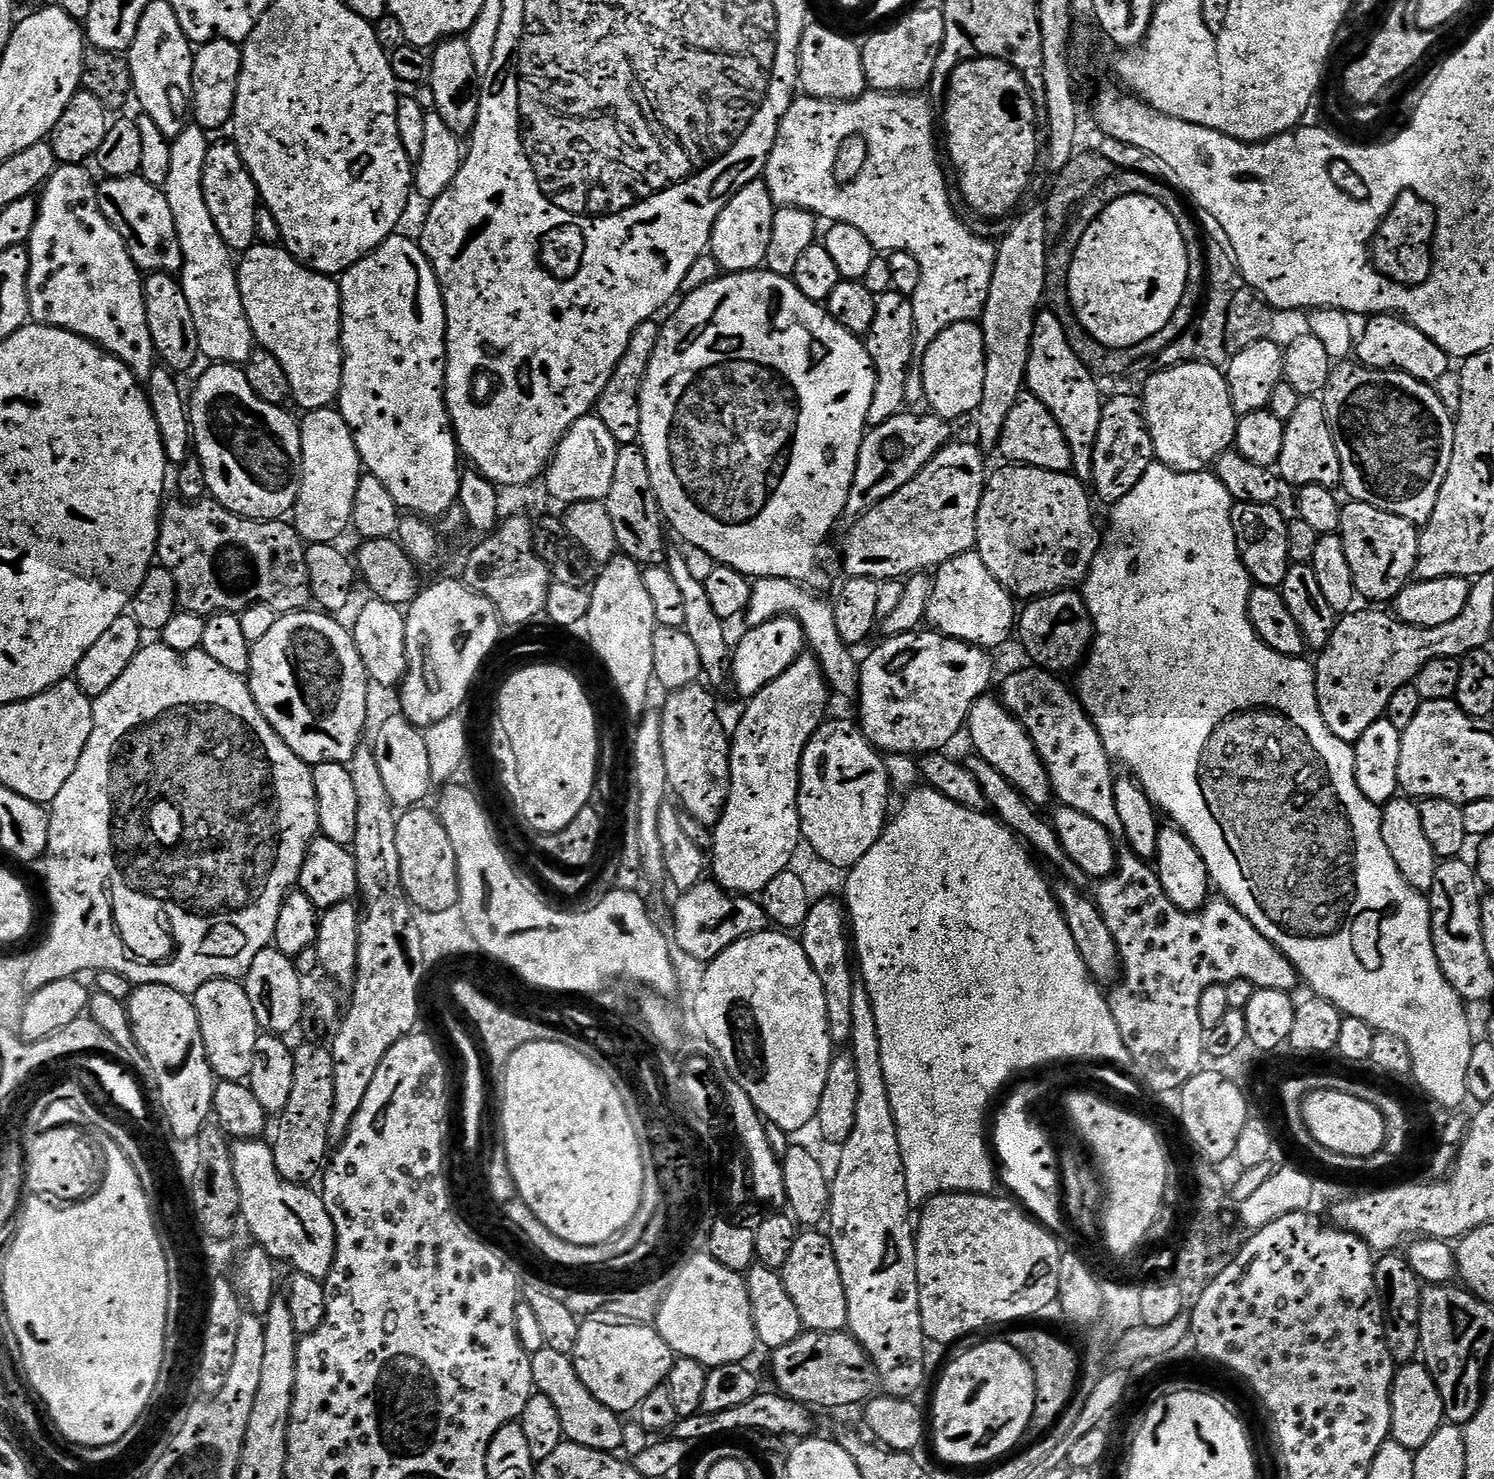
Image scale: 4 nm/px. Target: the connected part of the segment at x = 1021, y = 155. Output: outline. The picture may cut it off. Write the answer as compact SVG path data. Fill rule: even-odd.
M986 58L964 60L955 68L945 92L942 126L946 128L946 148L958 172L960 190L967 204L992 218L1006 215L1014 209L1030 186L1038 162L1038 130L1036 116L1040 114L1035 93L1027 77L1013 64L1002 59Z

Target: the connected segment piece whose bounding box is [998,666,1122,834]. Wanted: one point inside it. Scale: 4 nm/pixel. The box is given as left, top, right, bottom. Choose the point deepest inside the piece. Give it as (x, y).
(1079, 767)

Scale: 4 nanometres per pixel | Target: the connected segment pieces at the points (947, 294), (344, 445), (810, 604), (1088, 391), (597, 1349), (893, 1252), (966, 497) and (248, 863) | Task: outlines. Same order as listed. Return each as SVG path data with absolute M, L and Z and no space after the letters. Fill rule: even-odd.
M865 91L864 95L856 100L823 100L813 96L797 95L792 101L790 110L780 120L778 134L774 146L770 150L770 158L764 167L762 177L767 184L772 203L785 208L801 208L807 212L813 212L821 221L828 220L832 224L849 224L858 226L866 238L870 238L873 248L883 250L885 253L909 252L918 258L918 266L922 266L922 282L918 290L911 296L914 306L914 326L916 327L916 347L923 350L942 334L950 326L958 322L967 320L976 322L984 315L986 298L990 294L990 278L994 274L994 262L996 261L997 245L991 244L988 240L983 240L980 236L975 236L962 221L956 217L956 212L952 209L952 204L948 201L948 180L944 177L944 168L940 165L940 156L936 153L936 126L938 130L938 116L932 113L933 105L927 99L923 100L920 94L901 94L898 92L874 92Z
M335 407L304 412L299 426L302 438L302 482L294 509L294 527L301 540L308 544L331 544L339 541L338 538L344 531L349 531L352 522L354 494L358 494L358 482L362 475L358 446L346 418L342 418L342 414Z
M761 577L752 585L750 602L746 613L749 625L766 624L779 616L790 616L797 620L804 630L805 641L820 662L820 669L828 681L829 689L840 696L855 697L860 691L860 664L852 657L853 649L842 642L838 625L834 623L834 610L823 595L815 595L795 580Z
M1041 311L1036 317L1032 335L1026 388L1031 395L1038 398L1038 402L1042 402L1042 406L1046 406L1046 410L1050 410L1050 414L1058 422L1070 446L1071 471L1077 480L1085 482L1092 479L1094 442L1098 438L1098 426L1102 426L1105 401L1096 384L1099 384L1097 377L1086 370L1078 354L1070 350L1070 341L1066 339L1066 330L1062 330L1062 322L1058 322L1053 312Z
M581 1319L578 1343L571 1355L574 1370L578 1370L578 1378L582 1378L586 1390L590 1390L602 1406L618 1414L635 1413L642 1398L667 1381L674 1359L673 1350L651 1323L599 1319Z
M863 979L854 982L854 1007L850 1013L852 1038L850 1054L858 1066L858 1110L854 1114L854 1130L844 1139L839 1149L840 1161L836 1164L836 1176L831 1177L832 1200L828 1203L826 1235L834 1246L834 1258L838 1258L838 1274L842 1274L842 1286L846 1286L848 1307L847 1331L866 1350L875 1362L880 1375L879 1387L887 1395L915 1397L924 1384L924 1344L920 1303L918 1302L918 1274L916 1273L916 1238L914 1220L908 1217L910 1201L906 1194L906 1174L902 1166L902 1150L898 1146L898 1130L894 1122L894 1110L886 1090L886 1074L882 1074L882 1046L878 1038L878 1022L874 1018L874 1006Z
M975 443L972 444L947 444L940 455L925 466L922 476L924 484L913 482L902 486L902 490L878 502L861 520L849 527L852 529L844 540L844 568L848 576L874 578L881 582L898 580L925 570L935 570L950 558L975 549L978 506L982 502L990 472L989 469L984 469L985 453Z
M156 642L156 644L145 643L141 647L139 654L134 658L134 662L130 662L130 666L126 666L126 674L122 674L122 678L118 678L118 682L114 682L114 686L110 686L110 690L106 690L106 694L95 697L90 742L86 742L86 750L82 750L82 758L78 762L78 766L74 766L74 774L70 774L70 778L66 778L66 786L62 786L62 790L58 790L58 798L52 800L48 821L50 822L50 838L48 839L48 851L46 853L46 861L48 860L48 896L52 899L52 908L56 913L52 916L52 929L49 930L48 937L44 940L44 945L33 954L32 960L29 959L27 961L28 969L26 970L24 986L29 993L38 991L38 989L50 982L70 980L84 974L80 972L89 972L89 974L97 972L124 974L126 978L135 981L137 985L157 984L158 986L170 986L174 990L185 994L195 994L203 984L211 980L240 980L247 976L254 958L258 958L261 950L269 947L275 941L276 927L278 926L278 910L282 906L284 899L288 897L288 893L297 887L302 864L308 853L308 847L320 832L318 802L316 801L316 791L314 790L312 768L302 758L292 755L289 748L286 748L284 743L279 740L276 732L270 726L270 722L266 722L262 710L258 710L258 706L252 697L252 692L248 689L247 679L238 674L230 674L230 670L226 670L220 663L214 662L214 658L210 658L210 654L206 654L202 650L181 654L170 650L162 642ZM275 800L277 806L280 807L280 841L277 844L276 808L272 805Z

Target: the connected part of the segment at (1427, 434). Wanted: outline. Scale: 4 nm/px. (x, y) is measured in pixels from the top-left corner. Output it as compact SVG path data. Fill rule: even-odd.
M1340 362L1335 365L1330 374L1330 382L1322 393L1324 409L1328 415L1328 425L1334 438L1334 446L1338 450L1338 458L1342 466L1342 488L1349 492L1351 499L1358 504L1369 504L1383 512L1398 514L1406 518L1411 524L1423 526L1427 524L1430 514L1434 514L1434 502L1438 502L1438 490L1442 490L1442 482L1446 482L1446 470L1450 470L1450 458L1454 454L1454 430L1456 421L1453 413L1442 406L1442 398L1438 398L1435 387L1423 384L1418 378L1414 378L1405 372L1383 372L1377 368L1367 368L1359 362Z

